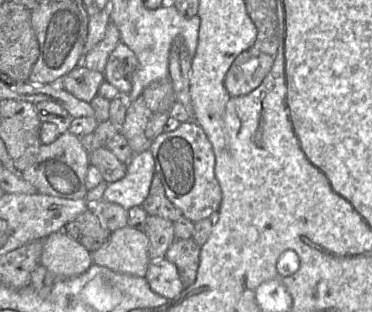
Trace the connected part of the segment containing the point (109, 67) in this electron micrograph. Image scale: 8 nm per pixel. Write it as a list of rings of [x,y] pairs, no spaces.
[[[121,40],[107,60],[105,80],[113,85],[121,96],[128,95],[137,66],[138,60],[134,52]]]

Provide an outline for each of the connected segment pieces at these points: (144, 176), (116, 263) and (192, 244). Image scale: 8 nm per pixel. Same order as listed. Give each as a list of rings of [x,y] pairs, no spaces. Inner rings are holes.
[[[151,152],[135,154],[127,163],[123,178],[110,184],[102,180],[94,189],[87,191],[86,200],[89,206],[104,201],[119,204],[125,210],[142,206],[154,174],[155,162]]]
[[[127,225],[112,232],[109,239],[91,253],[91,260],[115,272],[145,277],[150,264],[148,247],[144,230]]]
[[[193,238],[175,239],[166,253],[166,258],[177,267],[184,288],[190,287],[197,278],[200,250]]]

